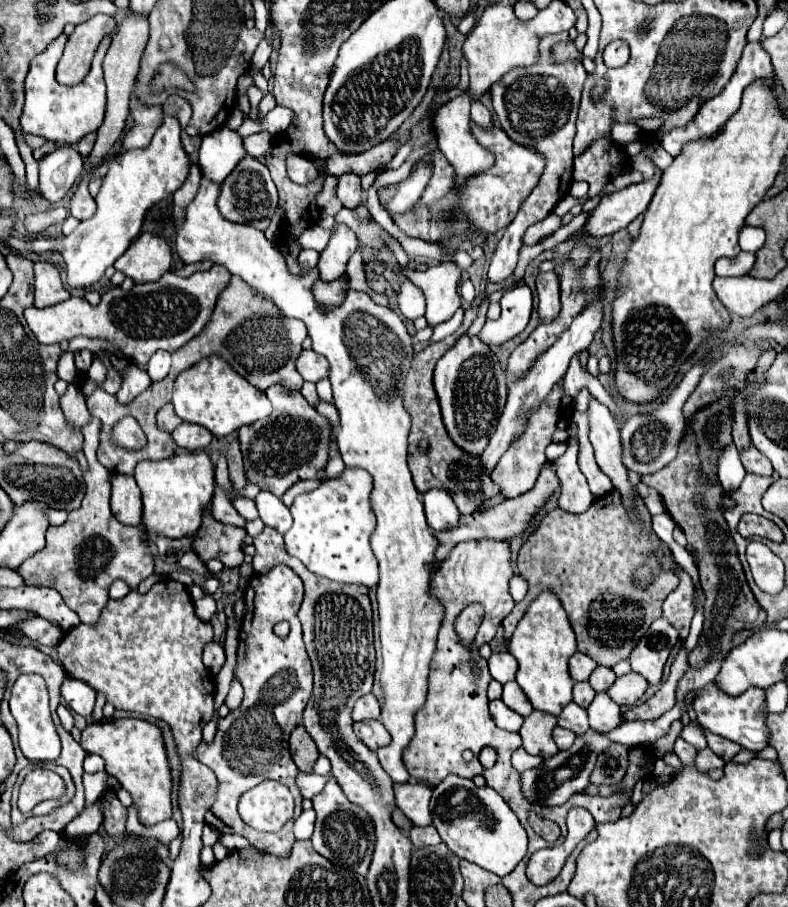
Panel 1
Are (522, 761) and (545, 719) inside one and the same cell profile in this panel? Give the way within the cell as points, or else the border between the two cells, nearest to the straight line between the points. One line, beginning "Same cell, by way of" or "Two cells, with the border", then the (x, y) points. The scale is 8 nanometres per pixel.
Two cells, with the border (522, 746), (523, 749), (527, 751), (527, 753), (530, 753), (531, 755), (541, 756), (542, 758), (544, 758)

